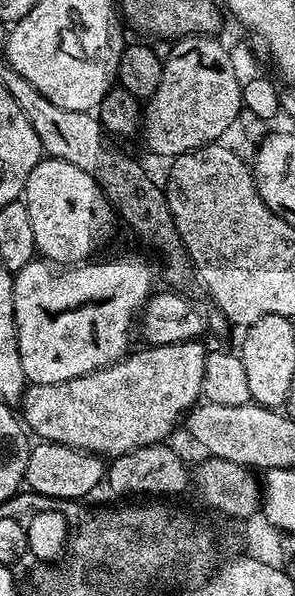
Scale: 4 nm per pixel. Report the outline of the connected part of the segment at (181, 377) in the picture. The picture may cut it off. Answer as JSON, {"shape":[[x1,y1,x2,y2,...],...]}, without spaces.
{"shape":[[196,340,142,347,139,353,131,352,122,360,104,369,95,369,83,377,68,379,64,383,27,384,20,398,21,420,25,428,43,442,67,445,73,449,101,455,106,459,119,457,121,453,145,445,165,442,166,436,174,429,173,425,178,415,180,417,193,409,202,397,204,363,208,352,207,346,204,347,202,344,201,340]]}

